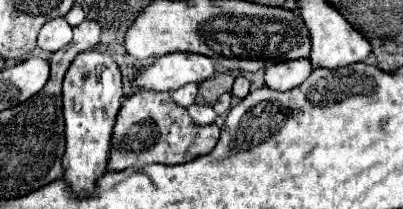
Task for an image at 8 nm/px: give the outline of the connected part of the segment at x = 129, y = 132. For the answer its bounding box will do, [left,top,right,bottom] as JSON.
[108,92,220,170]

